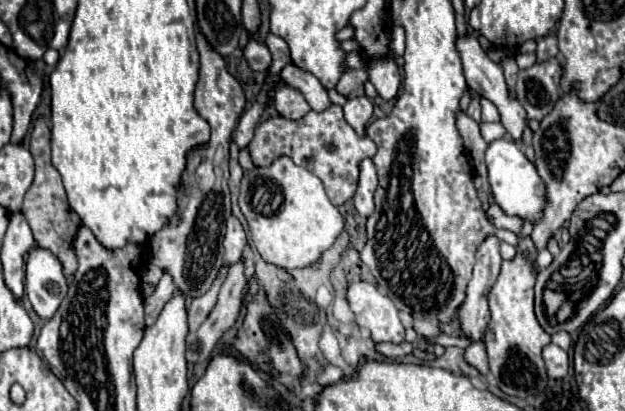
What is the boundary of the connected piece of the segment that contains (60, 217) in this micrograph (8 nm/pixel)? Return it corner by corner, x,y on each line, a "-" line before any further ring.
37,118
37,122
33,126
31,154
35,158
35,180
33,180
31,188
25,194
23,216
27,218
27,222
29,222
31,230
33,230
35,244
41,246
41,248
51,250
53,254
57,254
61,258
61,262
63,262
65,276
71,278
75,274
75,270
77,270
77,260
75,260
75,254
73,254
73,236
75,236
77,228
81,226
81,220
69,208
61,174
51,164
51,128
49,128
45,118

